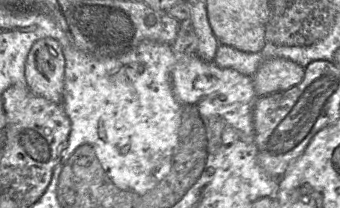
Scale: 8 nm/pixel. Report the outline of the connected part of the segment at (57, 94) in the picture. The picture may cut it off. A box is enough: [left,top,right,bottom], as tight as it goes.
[25,37,65,104]

